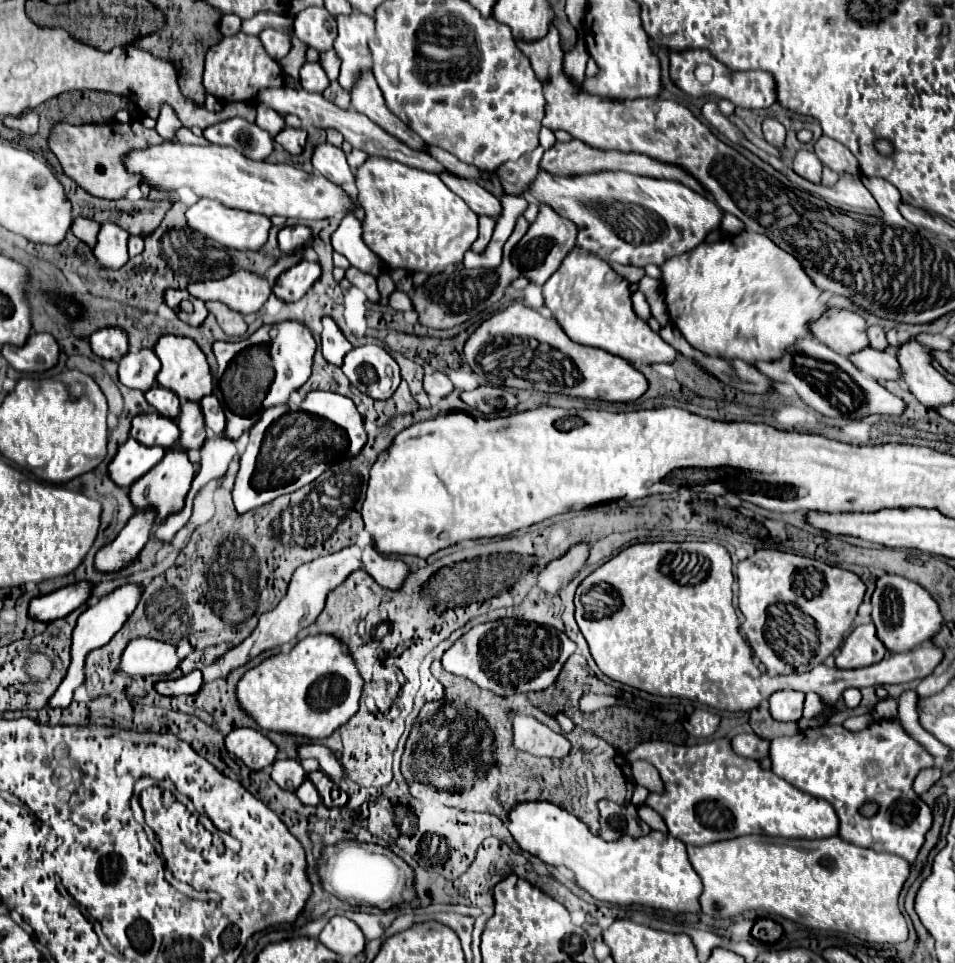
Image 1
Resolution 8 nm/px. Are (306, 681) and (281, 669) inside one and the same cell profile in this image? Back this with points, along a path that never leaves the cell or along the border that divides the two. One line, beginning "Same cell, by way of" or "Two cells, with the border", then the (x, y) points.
Same cell, by way of (292, 679)

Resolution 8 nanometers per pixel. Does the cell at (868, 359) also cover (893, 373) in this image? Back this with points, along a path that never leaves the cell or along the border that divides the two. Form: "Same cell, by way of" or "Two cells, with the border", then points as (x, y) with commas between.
Same cell, by way of (881, 366)

